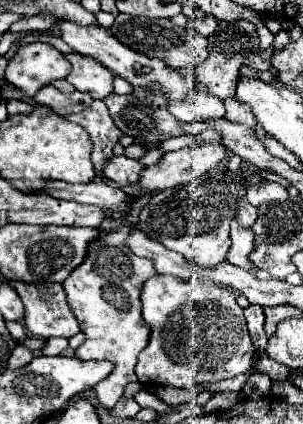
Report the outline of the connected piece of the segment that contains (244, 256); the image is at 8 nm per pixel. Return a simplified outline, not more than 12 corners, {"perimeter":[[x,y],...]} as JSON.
{"perimeter":[[232,220],[232,246],[226,260],[254,274],[248,260],[254,232]]}

